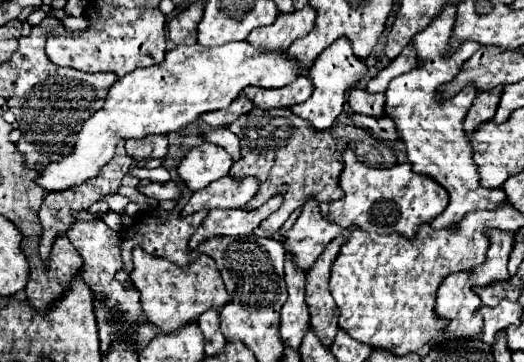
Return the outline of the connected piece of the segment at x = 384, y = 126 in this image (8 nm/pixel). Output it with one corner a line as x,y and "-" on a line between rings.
352,113
348,119
350,119
356,127
362,127
362,129
370,131
372,137
376,137
378,141
384,141
384,143
400,141
394,121
390,121
390,117
386,117
386,115
382,115
382,117
366,117
366,115
362,115
362,113

